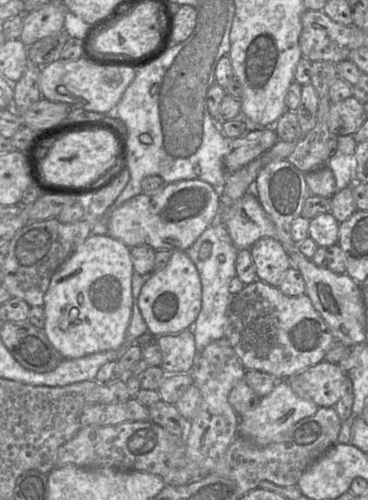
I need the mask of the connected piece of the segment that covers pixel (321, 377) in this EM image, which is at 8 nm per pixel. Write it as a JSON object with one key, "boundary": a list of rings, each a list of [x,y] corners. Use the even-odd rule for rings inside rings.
{"boundary":[[[322,361],[286,379],[292,390],[302,399],[319,407],[335,407],[345,392],[348,372],[338,363]]]}

